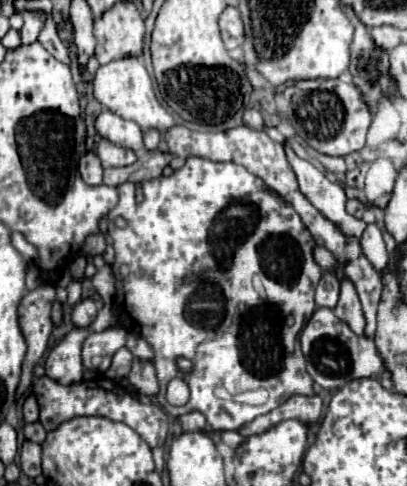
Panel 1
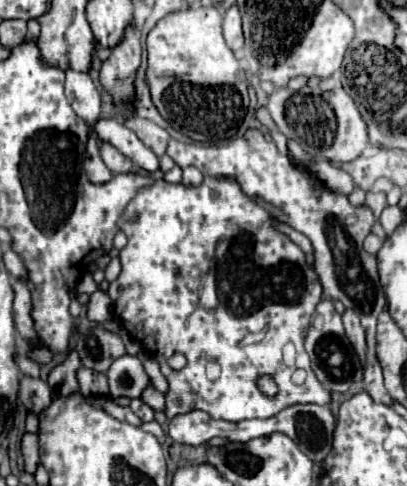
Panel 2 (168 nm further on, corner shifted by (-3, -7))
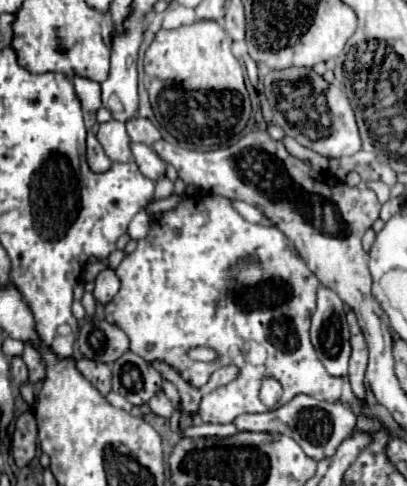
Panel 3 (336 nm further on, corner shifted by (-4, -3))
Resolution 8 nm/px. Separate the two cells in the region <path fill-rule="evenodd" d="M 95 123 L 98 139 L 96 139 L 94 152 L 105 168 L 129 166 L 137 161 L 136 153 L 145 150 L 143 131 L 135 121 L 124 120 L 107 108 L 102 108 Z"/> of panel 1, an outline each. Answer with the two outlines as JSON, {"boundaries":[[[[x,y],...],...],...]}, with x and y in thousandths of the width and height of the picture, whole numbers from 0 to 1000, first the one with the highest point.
{"boundaries":[[[[251,222],[233,253],[241,284],[265,286],[280,298],[332,315],[356,309],[351,270],[332,249],[305,247],[263,222]]],[[[256,284],[236,286],[231,313],[258,346],[317,342],[337,331],[337,317],[329,311],[290,302]]]]}

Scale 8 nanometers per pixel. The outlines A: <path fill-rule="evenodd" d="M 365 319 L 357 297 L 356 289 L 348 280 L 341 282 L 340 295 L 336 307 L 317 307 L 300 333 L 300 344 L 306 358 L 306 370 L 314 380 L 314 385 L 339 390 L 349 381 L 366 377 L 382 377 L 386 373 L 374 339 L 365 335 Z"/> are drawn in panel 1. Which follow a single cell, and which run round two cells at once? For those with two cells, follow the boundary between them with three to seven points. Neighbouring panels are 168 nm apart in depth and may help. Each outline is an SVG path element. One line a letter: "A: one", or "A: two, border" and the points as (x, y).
A: two, border (333, 310), (355, 334), (364, 335)

